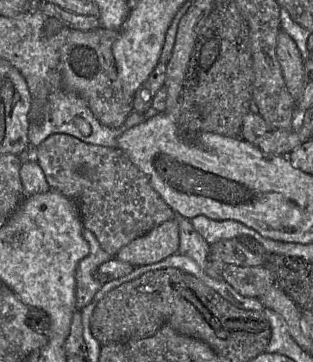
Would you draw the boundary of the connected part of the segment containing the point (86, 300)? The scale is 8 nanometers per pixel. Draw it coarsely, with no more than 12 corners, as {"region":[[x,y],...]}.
{"region":[[92,231],[82,234],[90,251],[75,273],[77,310],[93,300],[103,284],[98,267],[113,258]]}

